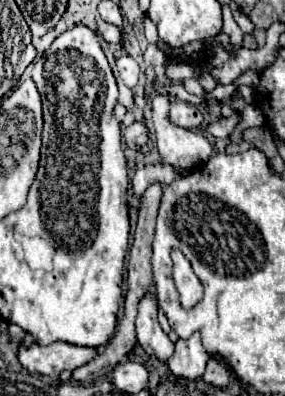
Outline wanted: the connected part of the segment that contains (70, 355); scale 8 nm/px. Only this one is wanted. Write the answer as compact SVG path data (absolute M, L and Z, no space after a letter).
M55 342L49 346L33 344L25 348L19 346L19 362L33 374L47 374L47 376L59 376L63 370L75 370L89 360L97 358L97 348L83 348L73 346L67 342Z

